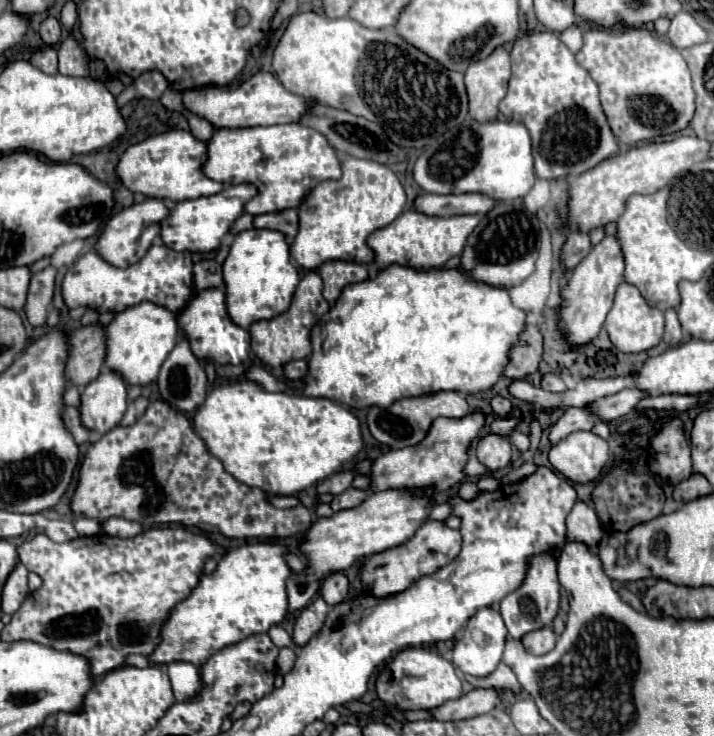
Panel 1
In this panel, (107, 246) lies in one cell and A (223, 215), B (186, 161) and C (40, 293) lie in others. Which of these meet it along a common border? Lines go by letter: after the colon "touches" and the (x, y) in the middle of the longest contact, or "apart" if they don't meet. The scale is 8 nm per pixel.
A: touches (162, 222)
B: touches (158, 197)
C: apart

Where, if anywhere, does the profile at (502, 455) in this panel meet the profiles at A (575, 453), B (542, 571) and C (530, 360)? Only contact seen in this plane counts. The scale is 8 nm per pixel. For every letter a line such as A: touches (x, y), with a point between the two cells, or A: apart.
A: apart
B: apart
C: apart

